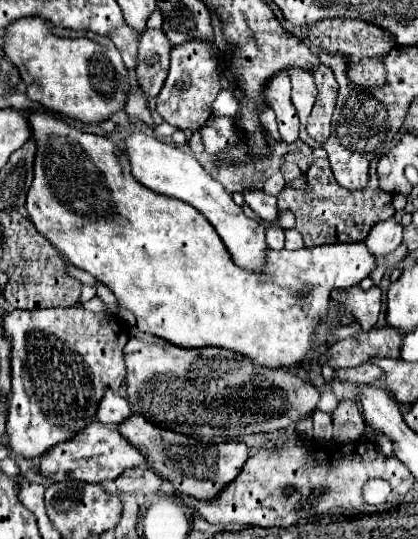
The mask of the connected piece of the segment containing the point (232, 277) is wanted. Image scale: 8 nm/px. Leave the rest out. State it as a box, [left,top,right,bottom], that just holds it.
[25,110,377,368]

